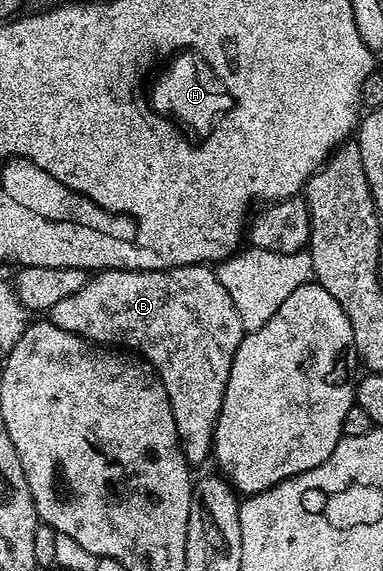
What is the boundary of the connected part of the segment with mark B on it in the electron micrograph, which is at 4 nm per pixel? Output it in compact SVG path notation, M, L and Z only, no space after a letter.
M187 264L161 272L110 270L95 273L84 283L82 290L78 290L78 294L62 298L62 302L52 308L50 319L54 326L83 340L90 340L93 345L119 346L139 353L155 368L166 386L180 435L180 448L189 465L197 466L212 456L212 439L226 394L226 382L230 378L230 366L246 333L238 318L238 310L234 310L234 302L230 302L230 294L226 294L226 286L218 282L209 265Z

